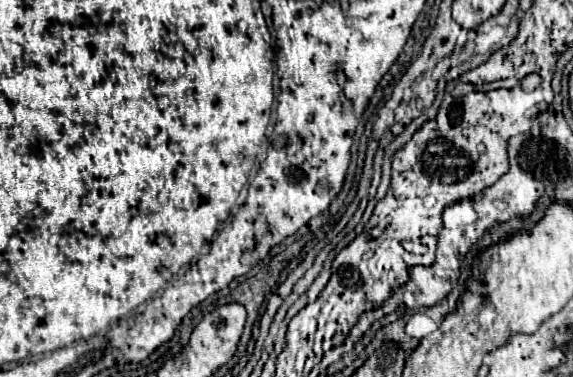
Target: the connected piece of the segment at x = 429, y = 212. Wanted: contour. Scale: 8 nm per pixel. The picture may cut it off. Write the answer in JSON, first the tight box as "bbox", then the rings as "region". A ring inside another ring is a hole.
{"bbox":[314,89,536,346],"region":[[[494,89],[494,91],[472,91],[458,99],[446,97],[440,105],[438,115],[432,121],[426,121],[412,139],[392,155],[392,183],[382,201],[376,203],[370,221],[364,225],[364,231],[344,247],[334,263],[332,263],[332,277],[324,291],[318,295],[314,303],[326,311],[326,329],[324,341],[338,346],[346,339],[350,327],[358,321],[358,317],[368,311],[376,309],[390,297],[392,289],[400,283],[408,281],[406,267],[410,265],[432,265],[434,251],[436,251],[436,235],[442,227],[442,209],[452,205],[460,199],[468,199],[472,195],[482,193],[482,189],[490,187],[508,171],[508,155],[506,143],[512,135],[524,133],[530,129],[530,115],[536,113],[536,95],[522,93],[522,89]]]}

